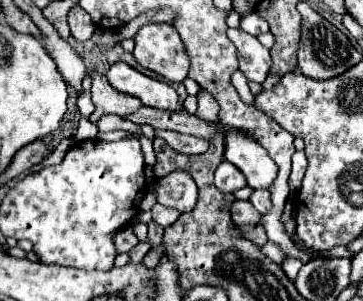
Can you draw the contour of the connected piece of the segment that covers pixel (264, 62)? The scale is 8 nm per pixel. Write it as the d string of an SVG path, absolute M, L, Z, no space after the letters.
M228 29L228 39L236 45L240 71L246 75L246 79L264 83L272 65L270 51L254 35L242 29Z

